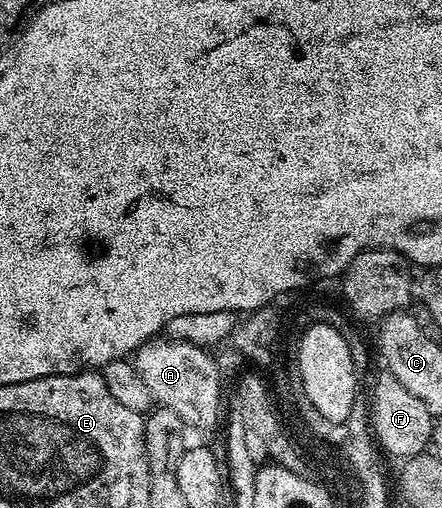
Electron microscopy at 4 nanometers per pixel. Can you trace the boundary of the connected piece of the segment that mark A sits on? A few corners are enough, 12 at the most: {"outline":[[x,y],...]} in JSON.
{"outline":[[143,343],[132,359],[155,404],[216,426],[222,379],[194,343]]}

